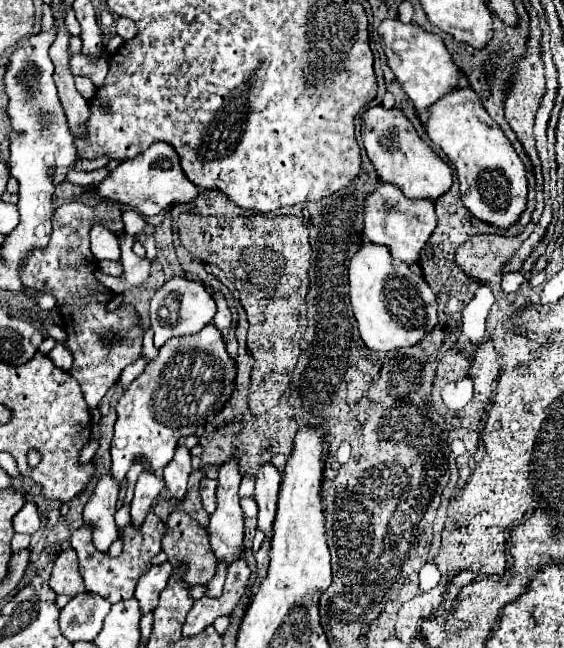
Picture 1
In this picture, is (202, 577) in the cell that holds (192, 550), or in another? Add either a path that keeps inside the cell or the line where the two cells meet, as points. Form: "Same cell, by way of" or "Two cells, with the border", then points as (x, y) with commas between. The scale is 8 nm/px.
Same cell, by way of (209, 572)

